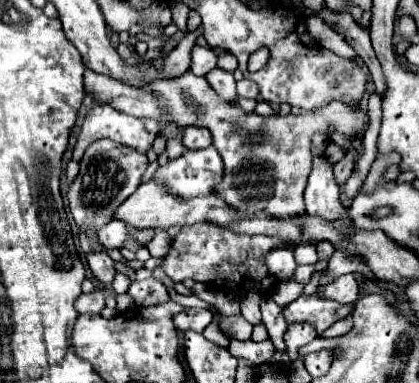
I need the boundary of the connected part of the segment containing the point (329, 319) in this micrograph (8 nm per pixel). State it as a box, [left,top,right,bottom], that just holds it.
[284,291,354,335]

